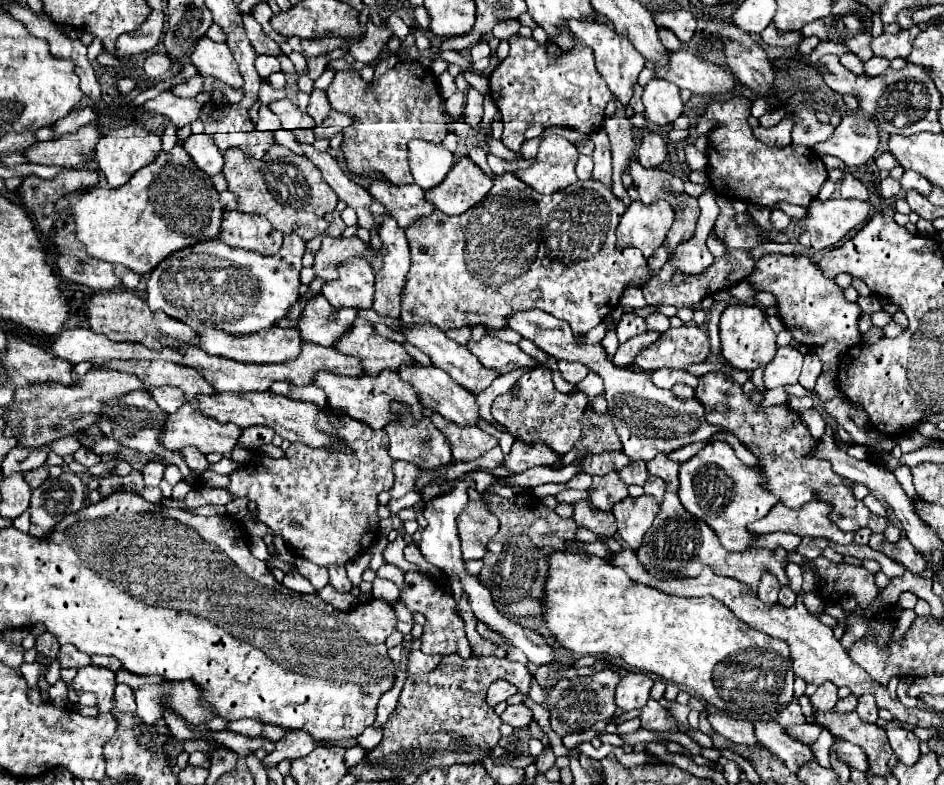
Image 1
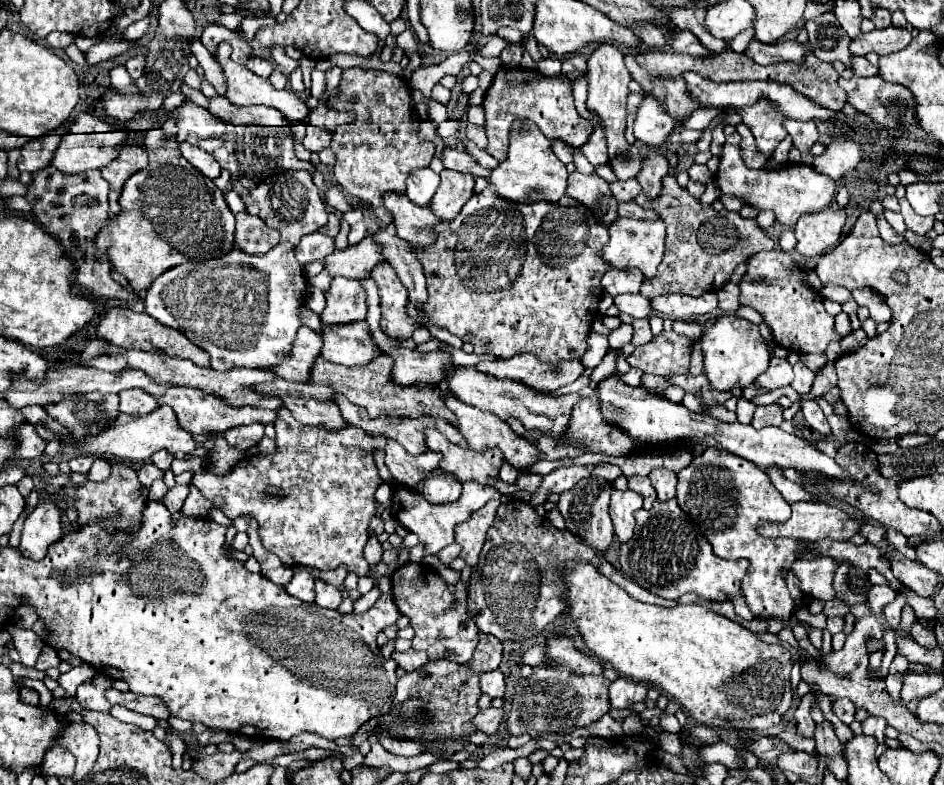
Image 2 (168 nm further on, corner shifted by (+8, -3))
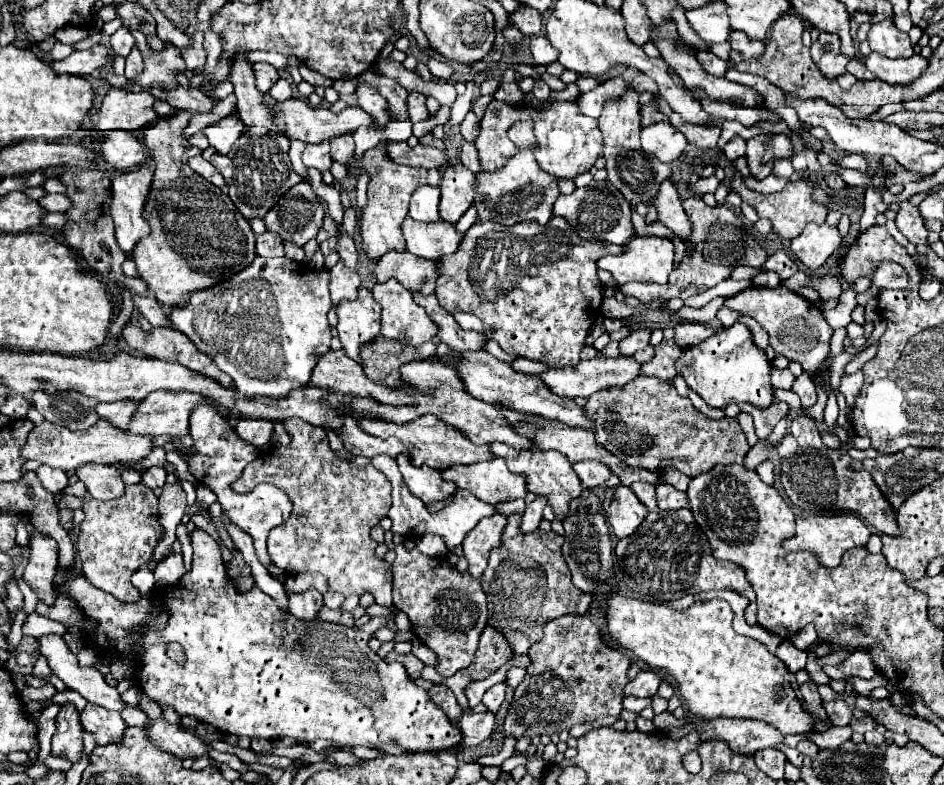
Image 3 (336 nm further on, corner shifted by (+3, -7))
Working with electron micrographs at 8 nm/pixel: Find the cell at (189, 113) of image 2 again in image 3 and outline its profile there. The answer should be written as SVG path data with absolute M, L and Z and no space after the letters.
M230 115L226 119L222 119L218 125L212 125L208 129L204 129L210 145L220 153L220 155L228 155L232 145L238 141L238 137L244 133L244 125L240 121L238 115Z

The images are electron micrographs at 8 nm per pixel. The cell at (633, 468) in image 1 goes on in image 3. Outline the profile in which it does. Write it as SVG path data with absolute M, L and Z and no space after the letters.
M590 459L580 461L580 463L574 463L572 467L574 467L576 475L580 477L582 487L588 487L588 489L602 485L602 483L612 475L612 473L610 473L610 469L608 469L604 463L590 461Z

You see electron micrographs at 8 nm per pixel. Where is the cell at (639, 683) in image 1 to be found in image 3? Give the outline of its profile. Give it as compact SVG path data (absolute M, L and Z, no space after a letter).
M640 671L636 675L636 679L632 679L626 685L624 695L632 695L632 697L652 697L652 695L656 695L660 683L662 683L662 679L658 677L658 673L654 673L654 671Z

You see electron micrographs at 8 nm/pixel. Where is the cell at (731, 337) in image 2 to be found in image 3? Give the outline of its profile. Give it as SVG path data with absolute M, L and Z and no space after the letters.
M740 323L716 331L700 345L684 349L676 367L686 379L688 387L696 391L710 407L724 409L732 403L750 403L754 407L766 409L774 401L770 385L770 361L766 353L754 345L750 331Z

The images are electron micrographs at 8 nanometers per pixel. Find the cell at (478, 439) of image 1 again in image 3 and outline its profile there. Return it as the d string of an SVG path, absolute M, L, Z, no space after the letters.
M498 457L476 465L454 465L444 469L442 477L492 505L526 497L528 493L524 477L508 471L504 459Z

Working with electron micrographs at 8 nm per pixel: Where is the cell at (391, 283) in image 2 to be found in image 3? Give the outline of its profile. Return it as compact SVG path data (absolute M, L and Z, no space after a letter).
M396 279L374 285L372 293L382 305L382 335L386 339L398 339L418 347L436 337L438 325Z

